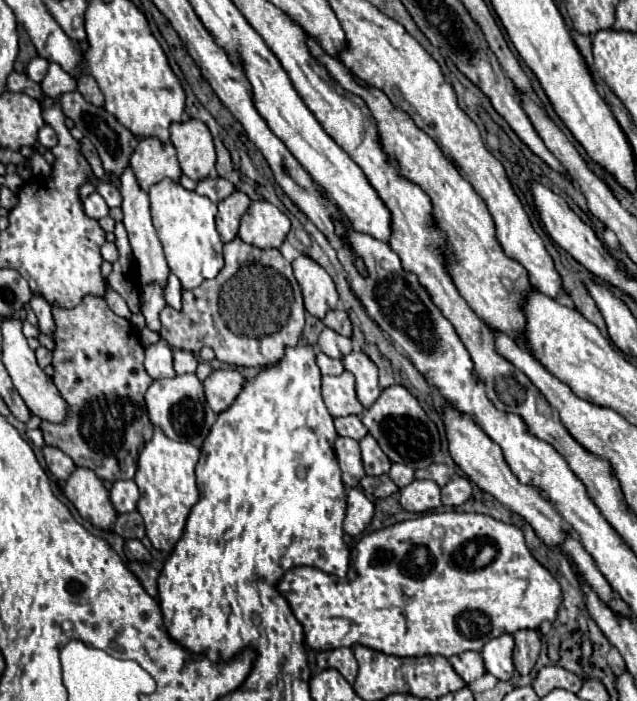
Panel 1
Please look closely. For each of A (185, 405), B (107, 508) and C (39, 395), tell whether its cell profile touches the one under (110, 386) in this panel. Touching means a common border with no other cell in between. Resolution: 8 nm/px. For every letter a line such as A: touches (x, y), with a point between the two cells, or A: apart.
A: touches (146, 406)
B: touches (92, 471)
C: touches (64, 399)

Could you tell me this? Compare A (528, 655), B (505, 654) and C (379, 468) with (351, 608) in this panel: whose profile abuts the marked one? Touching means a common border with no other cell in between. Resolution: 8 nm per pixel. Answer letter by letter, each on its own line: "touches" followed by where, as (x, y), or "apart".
A: touches (525, 628)
B: touches (495, 637)
C: apart

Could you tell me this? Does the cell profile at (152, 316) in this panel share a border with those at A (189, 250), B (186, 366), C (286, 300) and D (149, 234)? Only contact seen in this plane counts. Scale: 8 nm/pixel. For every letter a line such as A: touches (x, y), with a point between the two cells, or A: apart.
A: apart
B: apart
C: touches (160, 318)
D: touches (152, 284)

